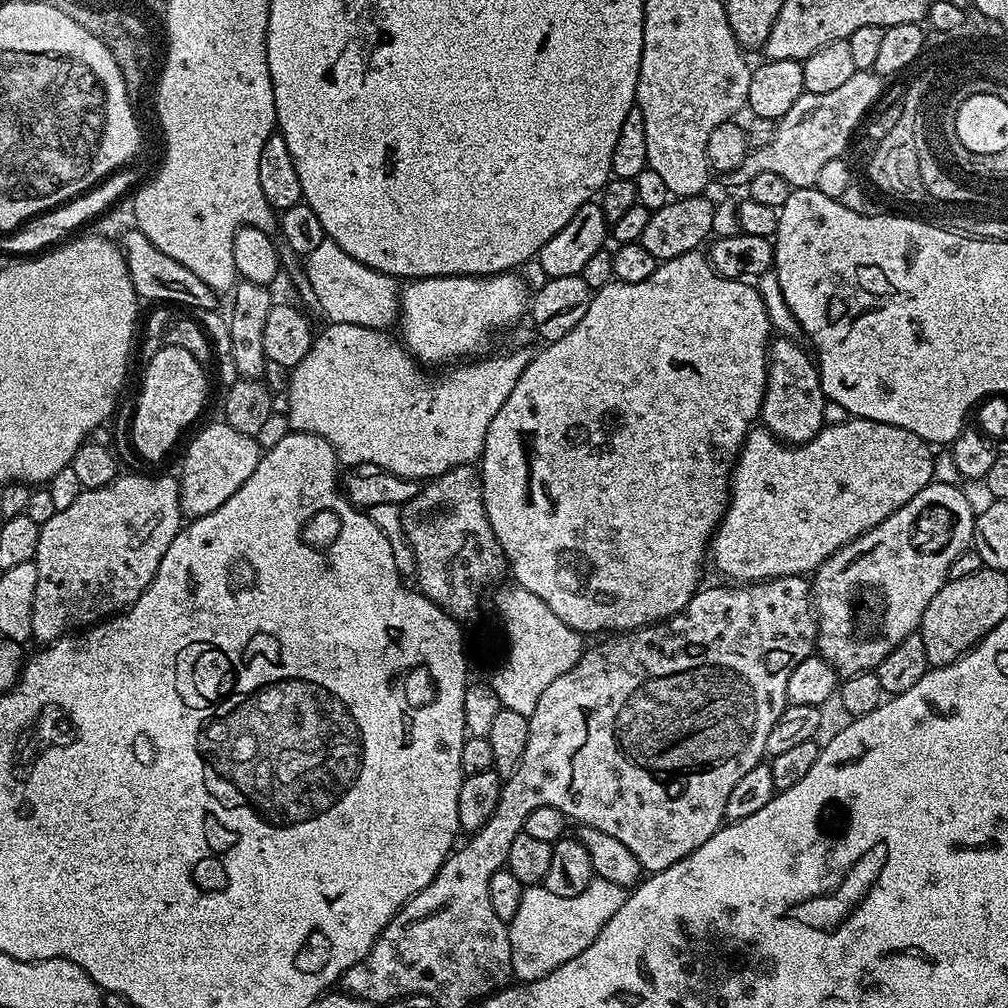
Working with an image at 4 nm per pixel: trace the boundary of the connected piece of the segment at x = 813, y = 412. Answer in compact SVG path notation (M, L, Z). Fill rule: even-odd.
M777 335L769 341L768 368L764 402L760 420L777 440L795 446L810 442L826 427L824 405L826 397L820 381L820 370L813 357L800 348L797 341Z

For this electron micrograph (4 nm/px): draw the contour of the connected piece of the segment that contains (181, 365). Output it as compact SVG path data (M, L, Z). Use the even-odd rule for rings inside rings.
M161 346L144 368L136 413L132 416L132 444L144 460L160 460L176 444L176 439L195 422L208 396L205 365L178 346Z

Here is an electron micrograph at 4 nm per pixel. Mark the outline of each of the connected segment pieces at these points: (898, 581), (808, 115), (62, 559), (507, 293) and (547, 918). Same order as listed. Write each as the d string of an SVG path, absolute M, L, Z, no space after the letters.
M933 482L926 485L906 506L902 506L890 518L878 522L869 532L862 533L846 546L842 546L811 577L812 607L816 610L816 646L818 655L841 677L847 678L859 672L875 670L907 636L913 635L926 614L926 606L934 594L942 590L949 580L948 571L954 566L954 558L973 543L976 516L966 493L956 484Z
M856 71L843 86L838 86L838 90L830 90L830 94L804 92L798 102L786 110L784 117L776 121L774 142L751 149L742 166L723 173L722 180L732 188L743 189L758 174L778 174L786 178L793 189L813 187L824 163L845 155L844 151L852 140L852 131L859 126L868 107L879 98L884 84L885 81L875 71Z
M117 475L114 482L97 488L85 488L66 510L56 510L50 522L41 524L36 551L38 586L34 589L32 640L40 646L53 644L63 636L87 629L129 608L150 586L162 554L182 527L180 482L172 476Z
M515 271L496 276L431 276L408 280L400 290L399 335L421 365L452 366L485 355L495 332L525 319L530 308L530 289Z
M594 878L582 894L574 894L574 898L550 894L550 890L542 886L525 887L518 914L507 921L513 977L529 984L578 958L578 954L598 938L602 926L618 914L625 895L626 890L622 886L599 878Z

